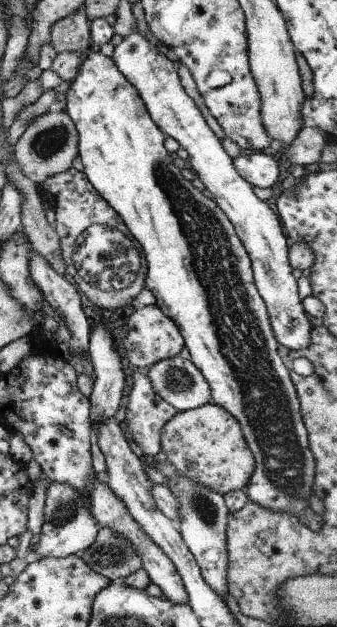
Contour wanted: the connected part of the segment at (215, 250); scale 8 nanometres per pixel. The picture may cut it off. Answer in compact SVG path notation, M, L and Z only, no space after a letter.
M96 49L88 51L82 59L77 76L68 87L64 87L61 90L61 93L66 99L65 111L77 127L78 155L83 163L85 176L93 185L93 188L101 194L109 203L109 206L123 219L133 238L141 244L141 250L147 265L144 288L151 290L156 298L155 304L179 327L181 336L184 338L184 347L190 352L193 364L203 373L205 380L209 383L215 405L224 408L239 422L243 438L245 438L251 454L255 457L255 472L245 488L247 498L251 502L267 508L267 510L296 513L300 507L309 504L309 498L314 494L315 458L313 452L309 450L308 432L300 413L298 392L294 382L291 380L290 370L287 369L277 353L277 350L279 350L278 342L275 334L273 334L273 328L271 328L267 307L254 283L251 259L243 243L239 240L235 227L214 200L205 196L191 184L191 181L186 180L181 175L181 169L173 164L173 158L171 158L170 152L166 150L163 144L167 136L153 122L138 90L121 74L121 71L117 68L111 57L105 56L105 54L100 53Z

